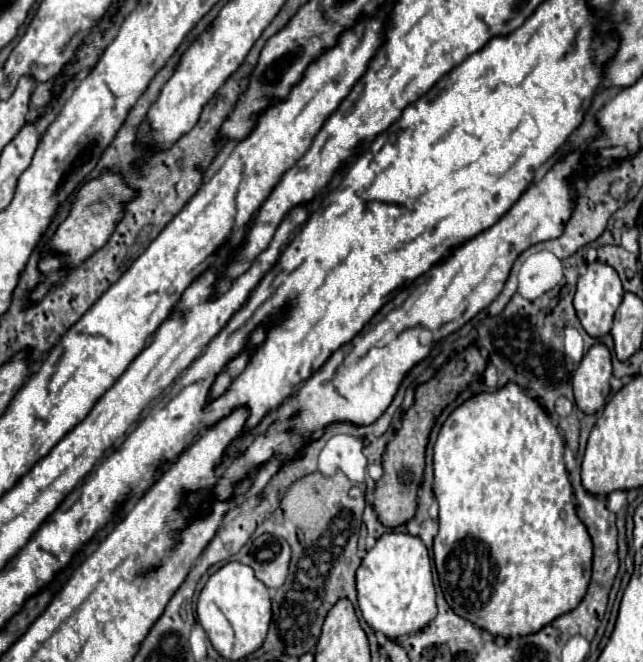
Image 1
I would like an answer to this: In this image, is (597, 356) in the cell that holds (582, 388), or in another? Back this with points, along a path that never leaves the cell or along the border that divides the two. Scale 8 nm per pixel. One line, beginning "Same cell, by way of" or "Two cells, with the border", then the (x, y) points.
Same cell, by way of (580, 382)

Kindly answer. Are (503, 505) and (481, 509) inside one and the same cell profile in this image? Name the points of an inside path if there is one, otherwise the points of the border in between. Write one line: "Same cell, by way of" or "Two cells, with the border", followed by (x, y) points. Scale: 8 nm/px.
Same cell, by way of (489, 521)

